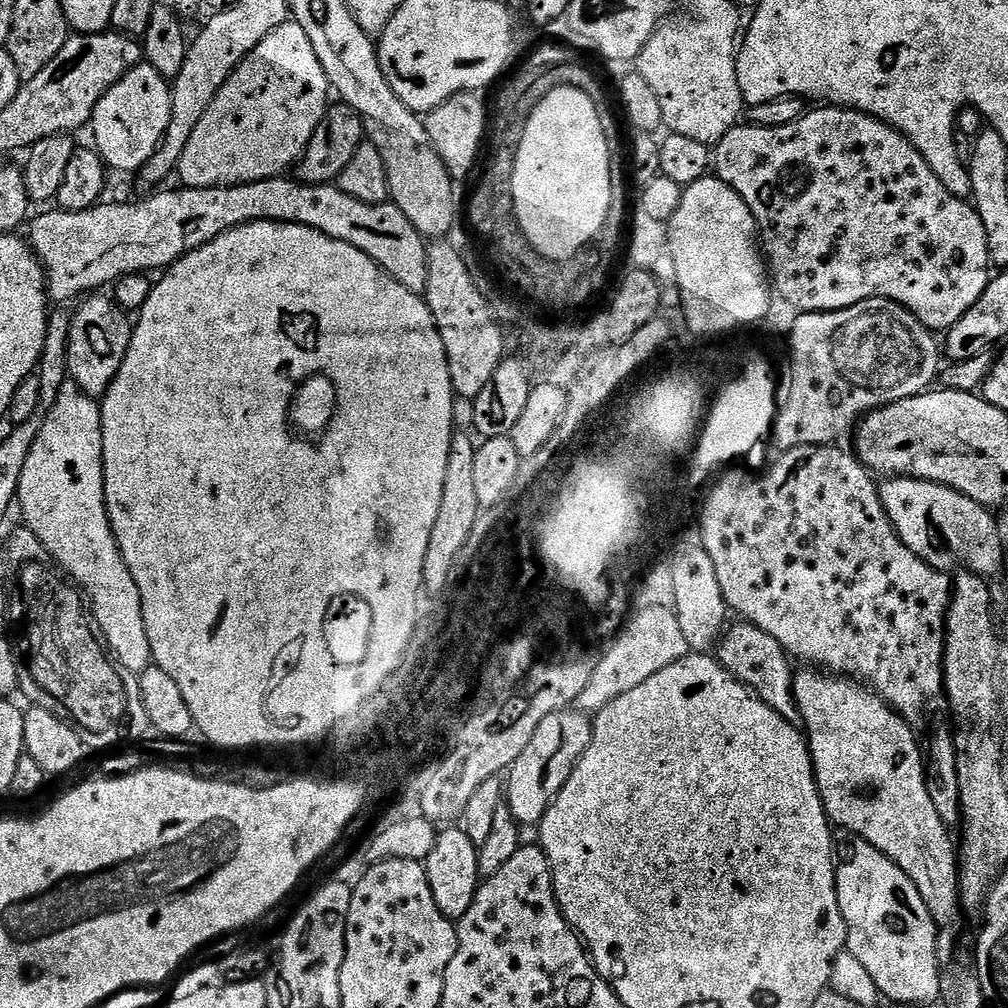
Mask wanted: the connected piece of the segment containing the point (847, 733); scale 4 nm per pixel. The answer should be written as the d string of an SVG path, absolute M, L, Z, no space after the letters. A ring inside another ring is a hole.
M812 666L803 670L805 672L797 671L792 677L793 698L796 700L799 719L807 729L812 769L816 771L816 785L829 821L837 829L858 834L858 838L866 838L870 846L882 850L882 854L886 854L886 858L890 858L890 862L897 864L908 875L910 882L914 882L918 894L922 894L922 902L926 902L930 914L936 919L938 958L941 965L948 966L956 956L956 943L964 928L960 921L962 905L958 848L954 836L952 840L948 833L951 832L949 825L944 824L942 818L938 818L938 810L934 810L934 798L930 798L928 789L926 756L922 744L916 741L912 733L913 725L867 684ZM867 788L872 788L869 796L864 793Z

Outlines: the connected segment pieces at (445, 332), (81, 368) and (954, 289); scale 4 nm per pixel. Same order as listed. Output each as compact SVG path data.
M448 242L428 244L428 281L423 295L430 314L440 332L442 346L446 350L448 369L452 379L452 391L457 396L475 400L494 378L500 361L505 359L504 330L496 318L493 305L480 293L464 256Z
M104 294L89 295L79 305L81 308L75 309L68 342L68 375L87 396L93 398L103 397L114 382L118 370L122 370L126 350L130 350L134 327L129 313L115 299L108 297L107 300L100 295Z
M820 106L817 112L812 110L805 111L804 115L799 120L790 122L786 126L778 126L777 128L754 128L751 126L737 126L729 130L729 132L720 139L714 146L714 172L719 180L726 182L729 186L737 192L742 198L742 202L746 202L746 206L750 210L750 214L754 214L756 219L756 226L758 229L759 239L762 241L762 252L766 257L766 268L770 273L770 284L776 292L789 304L790 307L796 308L797 313L801 312L837 312L843 308L854 306L858 302L866 302L870 298L882 298L883 300L893 300L898 302L906 310L910 310L916 317L920 319L933 333L944 334L949 328L954 327L955 323L976 302L978 298L982 297L983 291L986 290L990 281L990 257L988 255L988 239L986 238L986 226L982 226L982 218L978 218L975 207L967 199L960 199L950 194L949 190L943 186L942 182L938 180L938 176L934 174L934 170L926 162L926 158L922 158L919 150L904 137L904 133L897 128L891 128L886 122L882 122L876 116L867 116L865 112L858 112L855 108L838 108L835 106Z

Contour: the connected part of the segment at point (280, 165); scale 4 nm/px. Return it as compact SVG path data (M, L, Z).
M295 22L270 30L270 34L266 34L266 38L262 38L262 42L258 42L252 53L232 71L232 76L194 128L177 164L179 183L185 188L214 189L285 175L289 171L287 168L295 169L304 159L304 151L310 138L314 138L314 130L318 130L322 118L328 113L328 96L330 85L326 70L322 70L322 62L318 62L318 54L314 54L306 30Z

